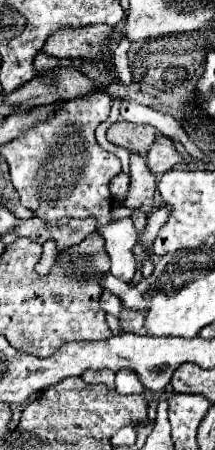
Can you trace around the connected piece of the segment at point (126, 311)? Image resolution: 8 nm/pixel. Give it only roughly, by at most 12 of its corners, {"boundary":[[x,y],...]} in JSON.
{"boundary":[[124,307],[120,329],[124,333],[146,335],[146,311]]}

